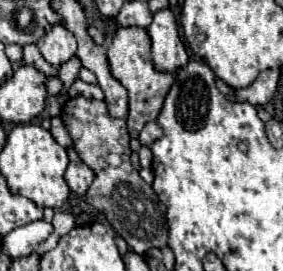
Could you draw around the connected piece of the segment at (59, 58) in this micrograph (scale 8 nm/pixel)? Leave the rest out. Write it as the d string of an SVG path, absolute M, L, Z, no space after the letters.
M54 26L50 28L48 36L38 42L38 48L46 62L50 62L52 66L60 66L76 54L76 38L64 26Z

